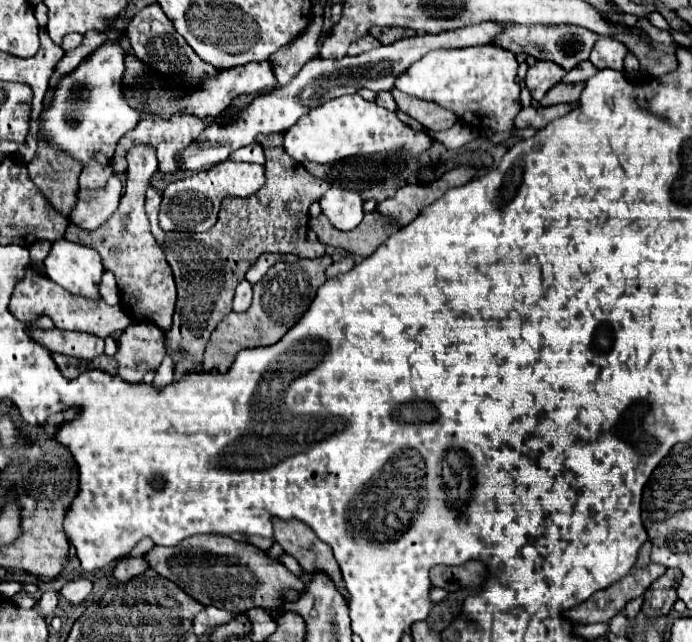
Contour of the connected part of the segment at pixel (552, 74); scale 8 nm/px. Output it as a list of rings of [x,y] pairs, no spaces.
[[[537,61],[535,65],[529,67],[525,85],[529,87],[531,95],[535,101],[541,101],[543,95],[551,89],[551,85],[559,83],[563,77],[563,69],[551,61]]]

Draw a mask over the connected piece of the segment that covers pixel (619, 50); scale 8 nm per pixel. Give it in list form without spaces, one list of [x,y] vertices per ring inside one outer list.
[[[599,37],[599,41],[595,43],[589,61],[597,67],[597,69],[623,69],[623,57],[627,53],[627,47],[621,41],[615,39],[607,39],[607,37]]]

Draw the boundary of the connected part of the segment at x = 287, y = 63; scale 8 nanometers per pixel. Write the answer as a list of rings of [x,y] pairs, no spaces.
[[[315,17],[311,25],[295,39],[295,43],[285,45],[283,49],[279,49],[279,53],[275,53],[275,57],[271,57],[279,85],[287,85],[307,61],[319,57],[317,37],[321,35],[321,31],[323,31],[323,17]]]

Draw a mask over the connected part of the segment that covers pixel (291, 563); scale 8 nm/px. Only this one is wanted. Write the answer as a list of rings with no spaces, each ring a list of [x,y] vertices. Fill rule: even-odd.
[[[282,554],[279,557],[279,562],[283,563],[283,565],[285,565],[285,567],[297,577],[301,578],[303,576],[303,571],[294,557],[287,554]]]

